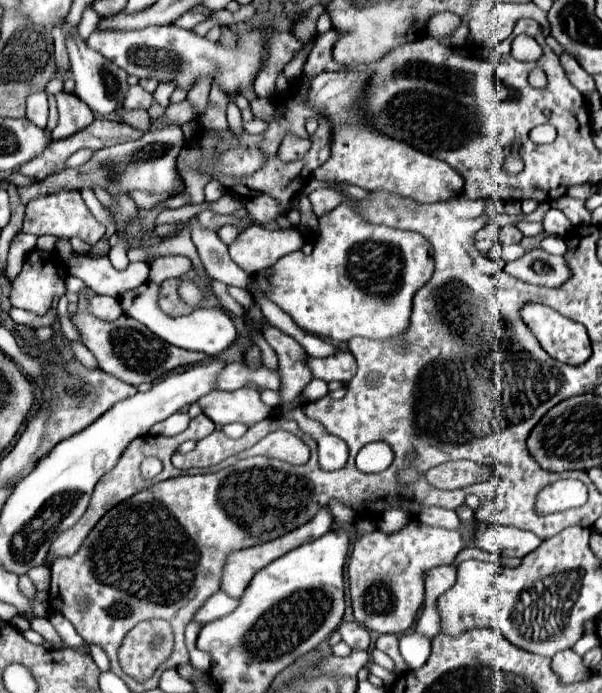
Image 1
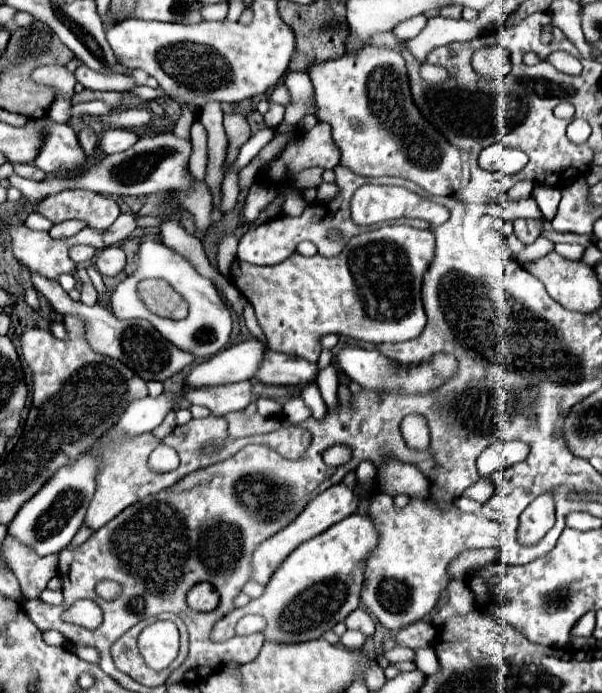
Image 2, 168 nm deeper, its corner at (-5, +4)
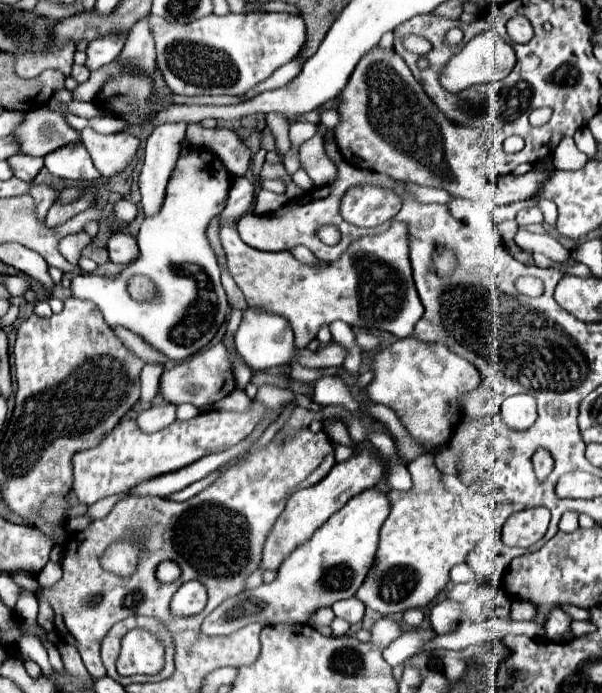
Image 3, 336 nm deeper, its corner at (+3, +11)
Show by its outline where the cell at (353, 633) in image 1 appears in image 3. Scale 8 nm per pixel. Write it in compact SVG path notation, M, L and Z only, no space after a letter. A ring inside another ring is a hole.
M350 597L350 599L344 599L344 601L336 601L332 605L332 609L334 609L336 617L346 619L348 623L358 623L364 617L364 603L358 601L356 597Z

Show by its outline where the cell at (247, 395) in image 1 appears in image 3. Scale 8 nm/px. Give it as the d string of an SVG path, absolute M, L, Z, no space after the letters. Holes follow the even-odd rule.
M222 343L206 347L204 351L198 351L188 361L182 361L180 365L166 369L160 377L160 395L164 397L166 403L172 403L172 405L182 405L182 403L190 403L196 407L214 405L222 397L232 393L234 389L236 389L234 377L232 377L230 365L228 365L226 347Z

